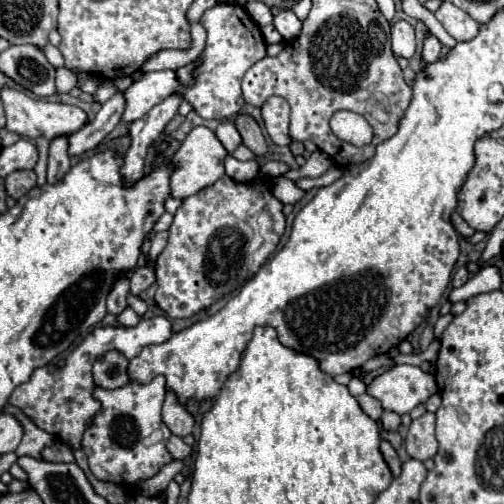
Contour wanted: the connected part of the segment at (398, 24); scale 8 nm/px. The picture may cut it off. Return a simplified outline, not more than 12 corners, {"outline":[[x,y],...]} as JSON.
{"outline":[[407,21],[391,27],[393,53],[411,59],[415,31]]}

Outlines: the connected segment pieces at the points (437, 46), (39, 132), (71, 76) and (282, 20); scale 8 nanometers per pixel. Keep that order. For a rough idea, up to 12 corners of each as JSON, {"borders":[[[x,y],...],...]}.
{"borders":[[[431,33],[423,39],[421,61],[439,61],[441,41]],[[3,89],[7,131],[49,141],[87,125],[75,105]],[[57,69],[57,93],[69,93],[77,85],[77,75]],[[289,9],[277,13],[275,29],[283,41],[301,33],[301,21]]]}

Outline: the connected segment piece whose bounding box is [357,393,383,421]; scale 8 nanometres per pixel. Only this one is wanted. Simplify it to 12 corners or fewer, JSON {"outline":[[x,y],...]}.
{"outline":[[363,393],[357,403],[373,421],[379,421],[383,407],[377,399]]}

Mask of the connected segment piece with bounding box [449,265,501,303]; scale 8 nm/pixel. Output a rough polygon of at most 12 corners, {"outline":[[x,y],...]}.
{"outline":[[487,265],[449,293],[449,303],[501,287],[499,269]]}

